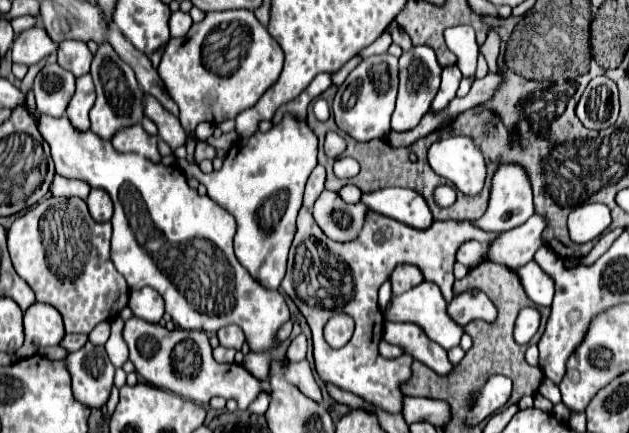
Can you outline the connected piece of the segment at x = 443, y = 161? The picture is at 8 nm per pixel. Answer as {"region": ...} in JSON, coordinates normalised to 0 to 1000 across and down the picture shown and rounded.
{"region":[[[747,319],[690,328],[680,346],[680,379],[696,406],[719,416],[738,448],[760,448],[769,430],[773,374]]]}

